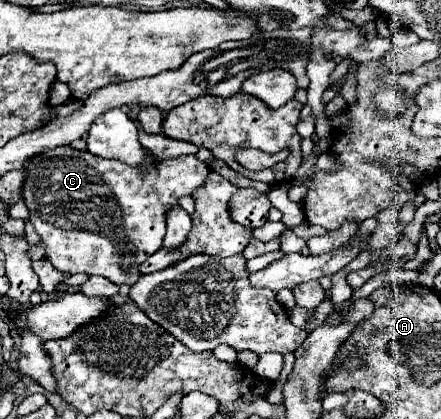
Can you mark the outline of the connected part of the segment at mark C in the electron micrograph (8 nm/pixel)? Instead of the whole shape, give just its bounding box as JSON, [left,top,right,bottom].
[24,147,210,285]

